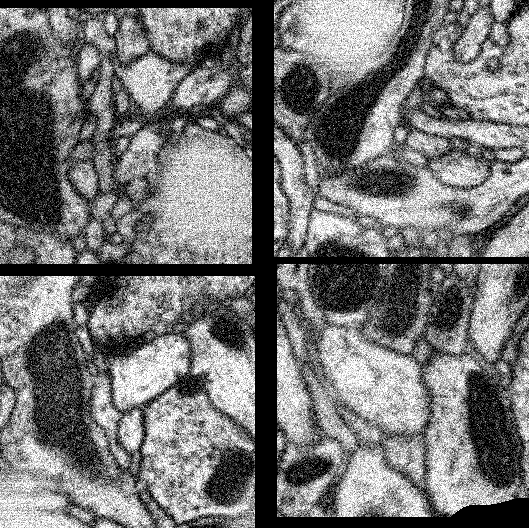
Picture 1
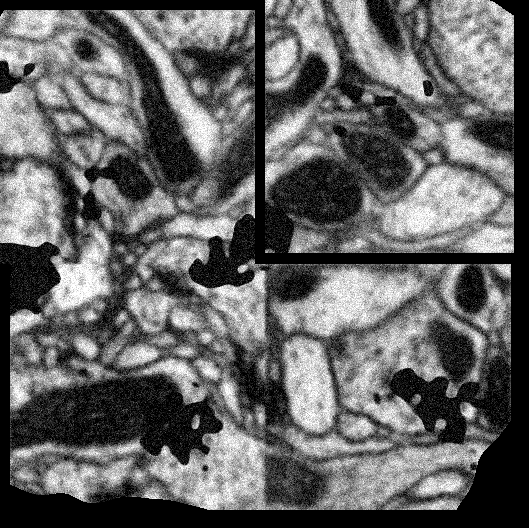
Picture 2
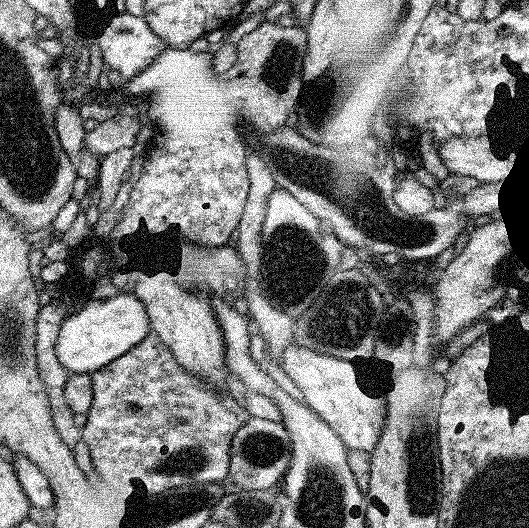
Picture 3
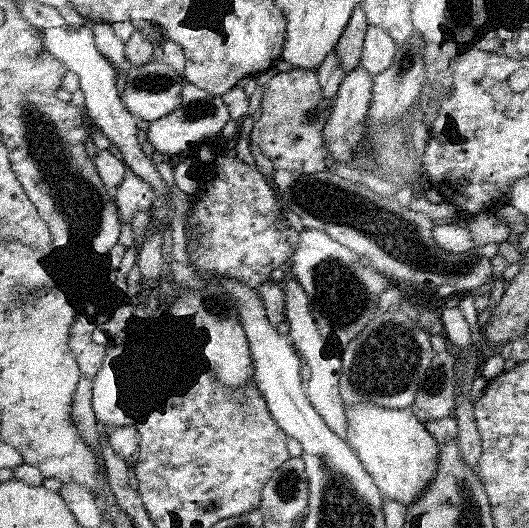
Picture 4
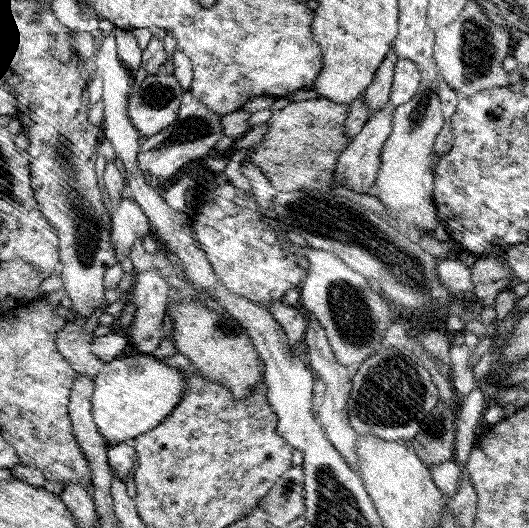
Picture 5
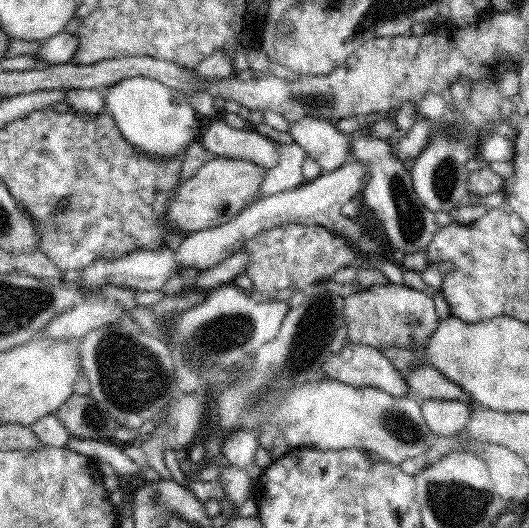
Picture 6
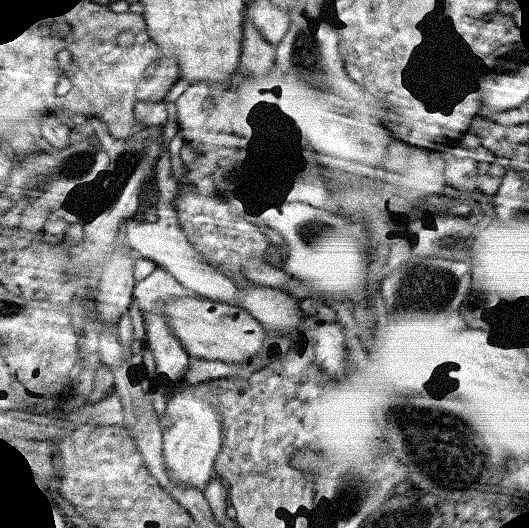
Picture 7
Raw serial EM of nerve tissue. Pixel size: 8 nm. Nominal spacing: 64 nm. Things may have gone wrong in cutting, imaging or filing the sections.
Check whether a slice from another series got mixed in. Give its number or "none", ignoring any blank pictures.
none

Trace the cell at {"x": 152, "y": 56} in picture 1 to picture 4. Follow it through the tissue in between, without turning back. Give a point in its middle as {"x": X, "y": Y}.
{"x": 153, "y": 91}

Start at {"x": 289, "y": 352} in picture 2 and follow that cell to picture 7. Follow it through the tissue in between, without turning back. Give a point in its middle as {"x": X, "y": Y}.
{"x": 193, "y": 433}

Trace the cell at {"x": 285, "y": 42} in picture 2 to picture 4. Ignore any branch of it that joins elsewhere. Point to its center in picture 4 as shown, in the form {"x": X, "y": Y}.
{"x": 450, "y": 237}

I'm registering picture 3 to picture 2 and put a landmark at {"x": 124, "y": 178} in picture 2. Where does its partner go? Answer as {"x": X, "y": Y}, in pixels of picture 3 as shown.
{"x": 279, "y": 61}

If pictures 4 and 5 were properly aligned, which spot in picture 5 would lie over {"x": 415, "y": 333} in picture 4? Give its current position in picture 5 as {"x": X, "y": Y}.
{"x": 421, "y": 368}

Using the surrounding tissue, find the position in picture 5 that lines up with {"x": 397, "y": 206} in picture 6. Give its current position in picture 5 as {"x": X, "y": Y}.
{"x": 171, "y": 147}

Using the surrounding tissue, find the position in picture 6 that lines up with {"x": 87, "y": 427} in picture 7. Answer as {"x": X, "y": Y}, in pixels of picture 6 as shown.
{"x": 221, "y": 36}

